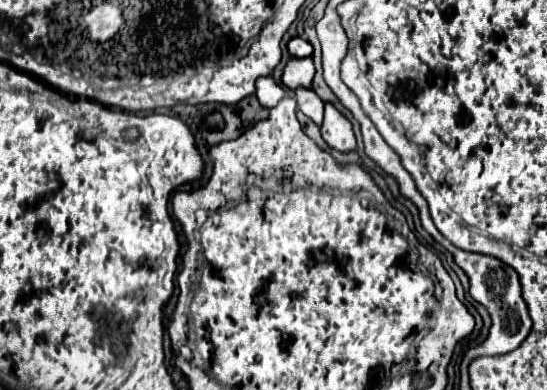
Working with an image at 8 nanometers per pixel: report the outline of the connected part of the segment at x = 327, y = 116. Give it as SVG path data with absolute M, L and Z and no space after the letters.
M326 104L326 112L324 112L324 124L322 124L322 138L326 140L326 144L342 154L348 154L356 148L356 138L352 132L352 124L332 106Z

